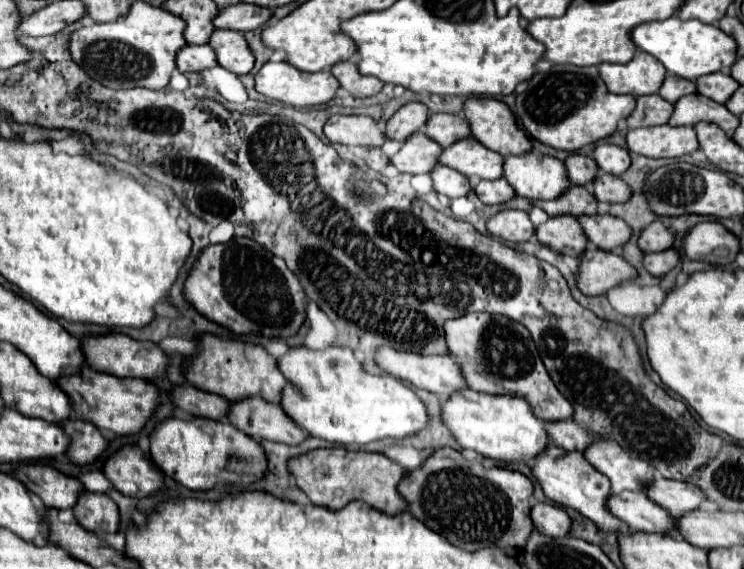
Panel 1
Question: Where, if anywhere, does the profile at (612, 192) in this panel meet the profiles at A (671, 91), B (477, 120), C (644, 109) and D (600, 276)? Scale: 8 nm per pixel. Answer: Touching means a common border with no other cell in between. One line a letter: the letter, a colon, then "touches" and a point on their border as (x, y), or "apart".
A: apart
B: apart
C: apart
D: apart

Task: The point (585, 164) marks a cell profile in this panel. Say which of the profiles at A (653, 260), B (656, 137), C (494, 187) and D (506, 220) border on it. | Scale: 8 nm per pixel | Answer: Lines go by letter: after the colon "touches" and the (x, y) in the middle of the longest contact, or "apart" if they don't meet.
A: apart
B: apart
C: apart
D: apart

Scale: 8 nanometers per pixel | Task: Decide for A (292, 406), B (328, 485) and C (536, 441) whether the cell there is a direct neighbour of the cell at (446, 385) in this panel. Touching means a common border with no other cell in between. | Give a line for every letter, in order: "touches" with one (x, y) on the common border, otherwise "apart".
A: touches (396, 376)
B: apart
C: touches (455, 393)

